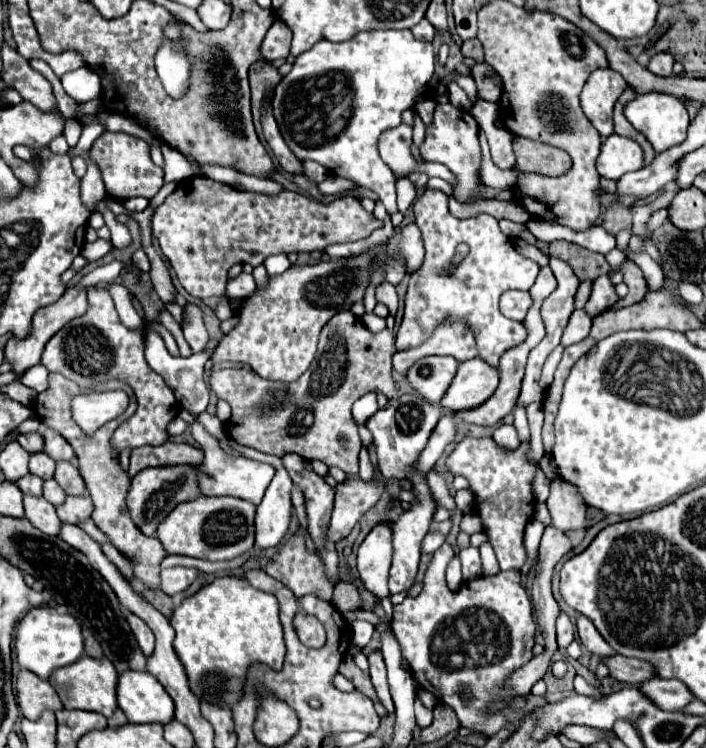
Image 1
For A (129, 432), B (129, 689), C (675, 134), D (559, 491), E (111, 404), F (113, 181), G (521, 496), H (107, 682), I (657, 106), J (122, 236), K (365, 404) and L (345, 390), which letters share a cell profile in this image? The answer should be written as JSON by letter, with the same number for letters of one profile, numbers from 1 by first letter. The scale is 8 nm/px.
{"A":1,"B":2,"C":3,"D":4,"E":5,"F":6,"G":7,"H":8,"I":3,"J":9,"K":10,"L":11}

